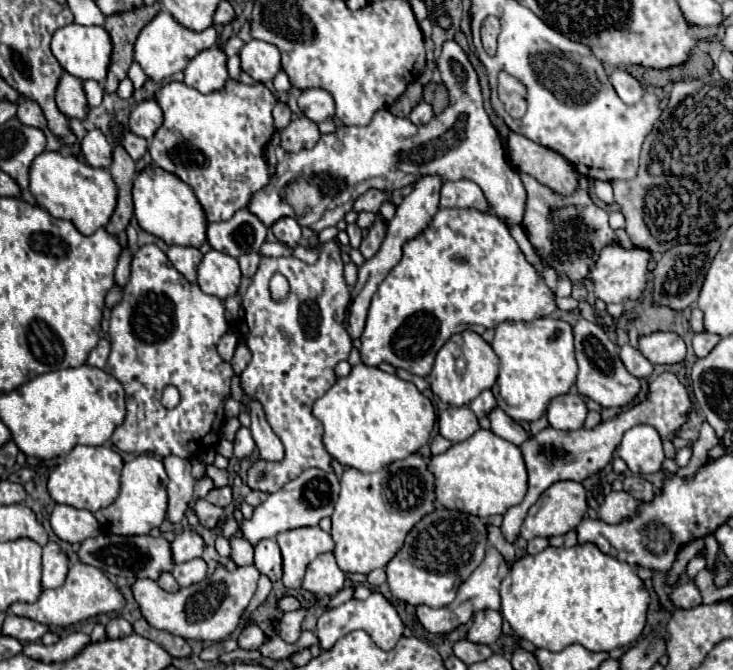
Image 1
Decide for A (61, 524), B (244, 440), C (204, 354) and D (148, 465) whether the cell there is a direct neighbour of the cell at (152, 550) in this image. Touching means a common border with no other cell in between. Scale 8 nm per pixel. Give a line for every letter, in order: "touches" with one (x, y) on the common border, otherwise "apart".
A: touches (90, 537)
B: apart
C: apart
D: touches (123, 535)

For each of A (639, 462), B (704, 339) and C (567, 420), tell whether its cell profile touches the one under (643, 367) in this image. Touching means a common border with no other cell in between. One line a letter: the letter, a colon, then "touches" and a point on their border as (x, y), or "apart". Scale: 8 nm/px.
A: apart
B: apart
C: apart

